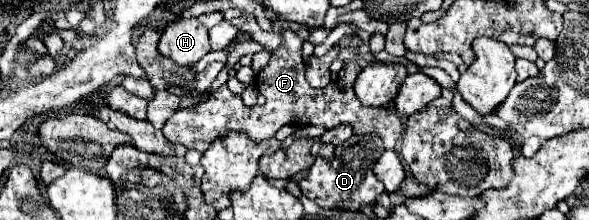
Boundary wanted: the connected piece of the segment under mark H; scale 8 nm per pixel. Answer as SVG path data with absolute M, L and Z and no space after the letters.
M177 19L163 29L157 49L163 57L187 67L195 65L211 47L207 29L197 19Z

